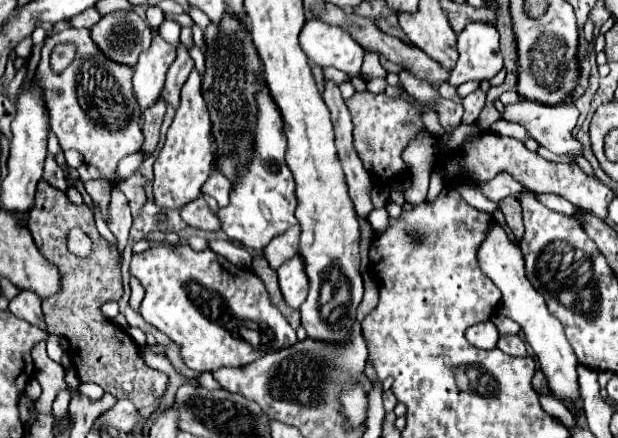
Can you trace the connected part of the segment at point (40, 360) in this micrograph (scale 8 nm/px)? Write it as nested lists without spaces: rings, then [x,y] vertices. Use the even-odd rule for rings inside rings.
[[[40,342],[34,348],[34,362],[36,362],[36,380],[42,386],[42,396],[36,400],[34,408],[42,414],[50,414],[52,412],[52,402],[56,400],[56,396],[66,390],[66,382],[64,382],[64,368],[62,364],[56,364],[48,358],[46,354],[46,342]]]

